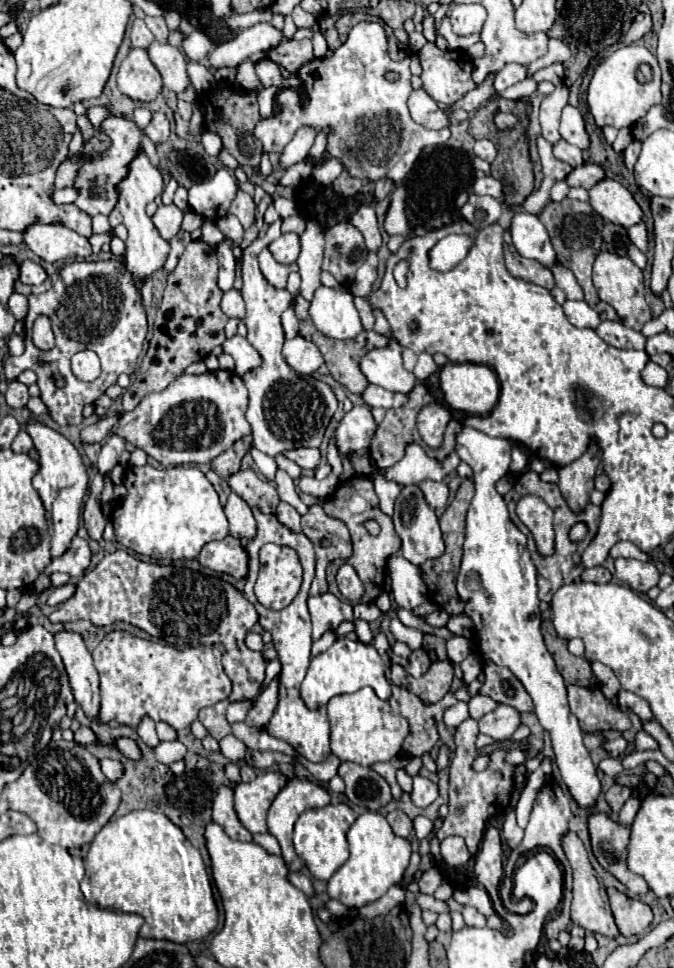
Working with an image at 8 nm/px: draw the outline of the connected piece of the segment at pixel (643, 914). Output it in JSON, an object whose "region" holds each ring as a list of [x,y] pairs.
{"region":[[[608,888],[610,908],[622,936],[638,936],[652,924],[652,910],[640,900],[632,900],[616,888]]]}

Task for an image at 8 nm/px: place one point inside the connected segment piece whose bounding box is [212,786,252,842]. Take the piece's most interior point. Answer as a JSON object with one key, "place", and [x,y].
{"place":[223,813]}

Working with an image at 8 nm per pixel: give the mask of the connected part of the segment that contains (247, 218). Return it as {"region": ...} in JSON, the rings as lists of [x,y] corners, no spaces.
{"region":[[[238,190],[238,196],[234,198],[234,202],[230,206],[230,214],[234,214],[244,228],[250,228],[254,224],[254,212],[256,212],[256,204],[254,204],[252,196]]]}

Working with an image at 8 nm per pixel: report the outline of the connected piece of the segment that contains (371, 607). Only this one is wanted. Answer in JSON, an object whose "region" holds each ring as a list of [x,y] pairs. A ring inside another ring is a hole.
{"region":[[[358,602],[354,606],[354,618],[360,618],[360,620],[366,620],[366,622],[372,622],[372,620],[378,620],[382,616],[380,608],[372,602],[372,604],[362,604]]]}

